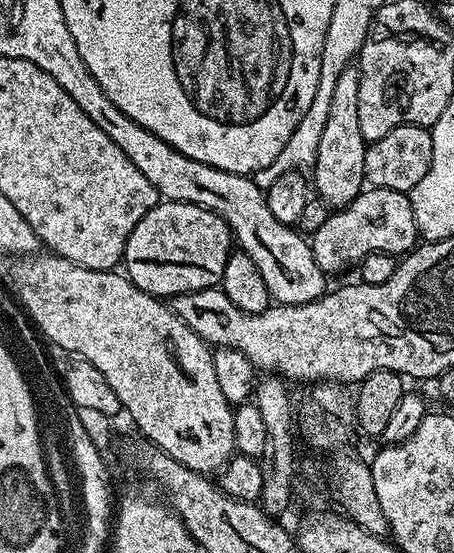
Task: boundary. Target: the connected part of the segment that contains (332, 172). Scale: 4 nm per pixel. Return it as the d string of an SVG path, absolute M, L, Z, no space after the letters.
M353 64L340 73L334 83L334 93L330 95L330 112L326 116L326 125L322 128L322 140L318 143L315 165L310 170L310 182L315 197L320 198L330 208L348 206L365 189L364 161L366 143L362 136L362 124L358 120L358 84L360 83L359 65Z

